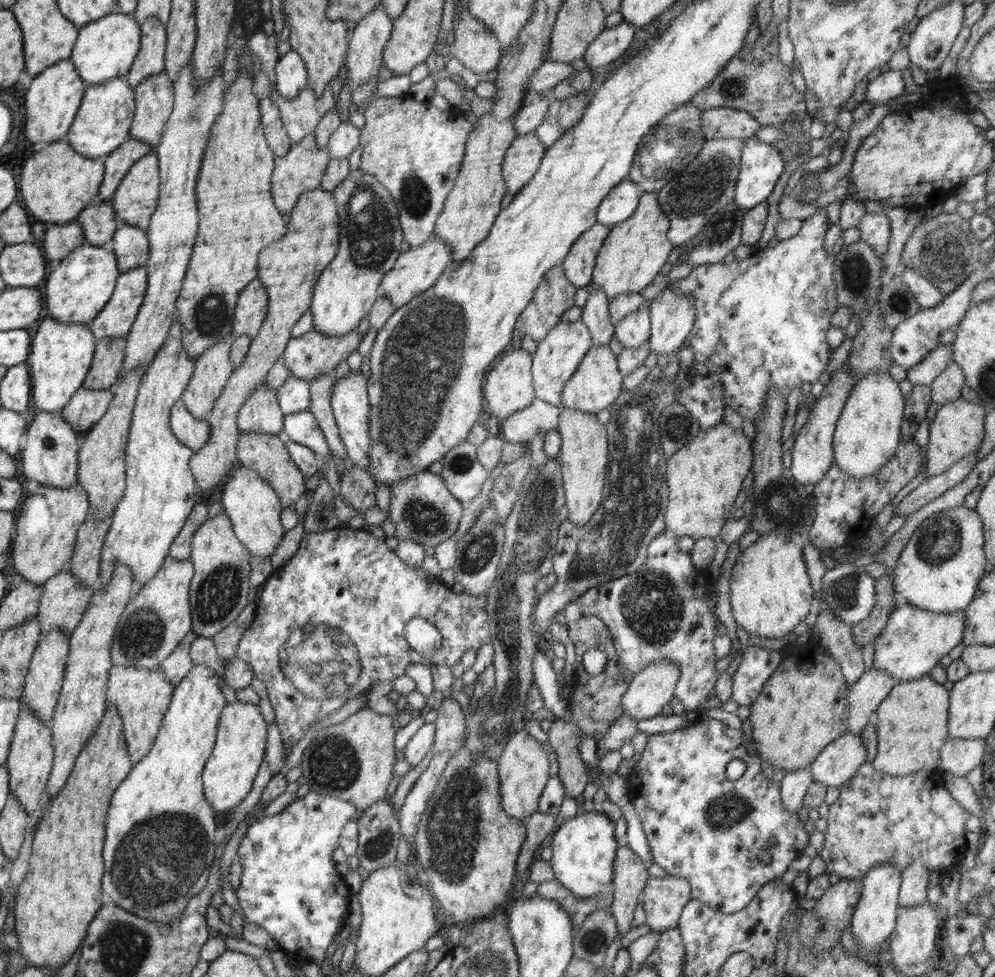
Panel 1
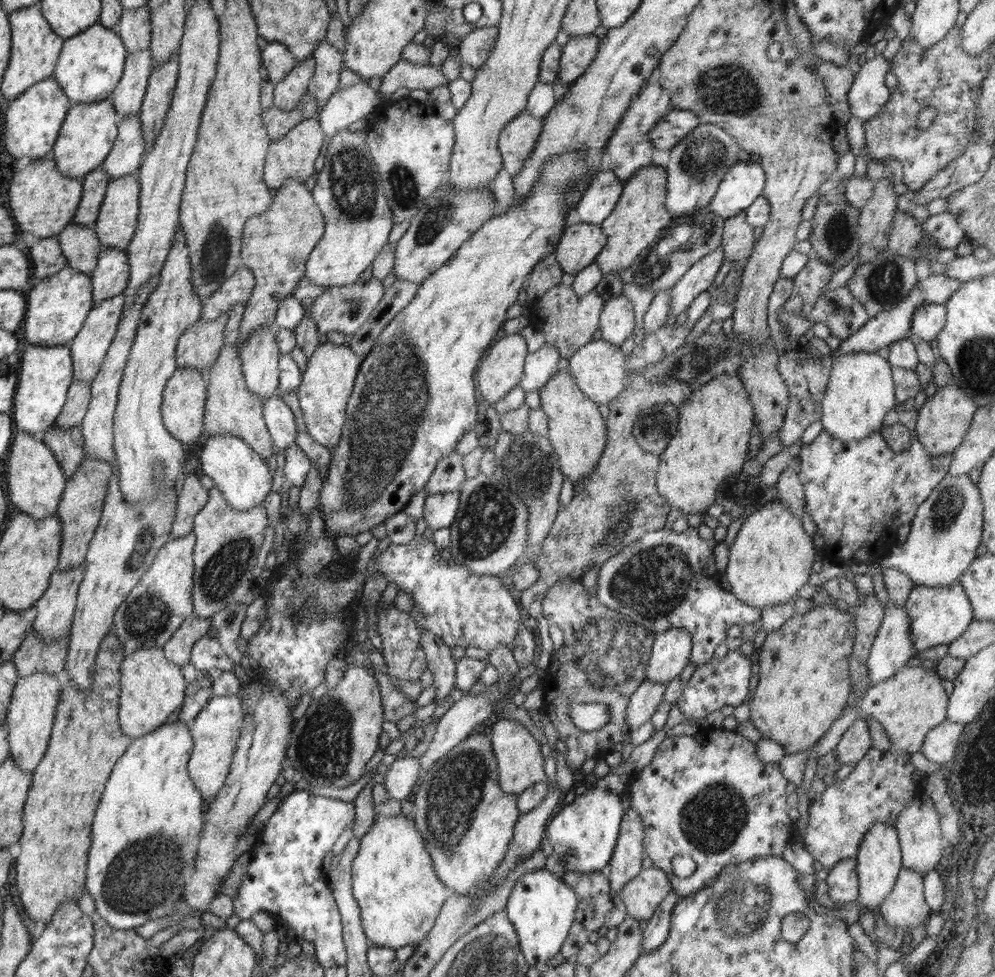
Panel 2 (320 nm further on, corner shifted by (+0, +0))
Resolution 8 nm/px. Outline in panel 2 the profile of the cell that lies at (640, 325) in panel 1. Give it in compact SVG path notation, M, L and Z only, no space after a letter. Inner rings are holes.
M621 294L604 303L599 318L604 340L620 347L633 333L634 324L634 307L629 298Z

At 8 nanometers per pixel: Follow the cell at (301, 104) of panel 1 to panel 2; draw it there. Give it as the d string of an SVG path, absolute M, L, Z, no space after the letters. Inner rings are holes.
M310 56L304 62L297 62L286 77L275 83L274 107L286 112L294 109L299 100L307 93L316 65L313 56Z

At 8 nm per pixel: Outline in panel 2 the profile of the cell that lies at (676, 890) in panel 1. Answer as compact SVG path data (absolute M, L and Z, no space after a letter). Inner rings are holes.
M652 866L629 880L619 896L624 901L627 916L645 923L672 890L666 873Z

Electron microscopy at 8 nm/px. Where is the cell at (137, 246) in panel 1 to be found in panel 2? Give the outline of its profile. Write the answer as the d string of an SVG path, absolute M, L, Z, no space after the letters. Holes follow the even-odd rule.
M104 249L99 254L96 269L89 276L92 281L93 306L121 294L128 284L129 271L126 250Z

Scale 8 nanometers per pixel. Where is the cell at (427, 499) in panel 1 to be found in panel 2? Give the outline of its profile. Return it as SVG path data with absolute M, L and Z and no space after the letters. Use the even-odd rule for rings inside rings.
M459 492L428 495L424 504L424 520L429 528L436 531L450 528L459 506Z

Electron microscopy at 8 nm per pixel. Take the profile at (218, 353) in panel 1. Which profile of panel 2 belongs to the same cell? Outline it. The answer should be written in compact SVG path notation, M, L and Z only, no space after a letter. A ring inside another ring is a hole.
M223 314L214 320L200 320L182 333L176 345L176 364L204 372L217 361L220 349L224 346L223 330L228 315Z

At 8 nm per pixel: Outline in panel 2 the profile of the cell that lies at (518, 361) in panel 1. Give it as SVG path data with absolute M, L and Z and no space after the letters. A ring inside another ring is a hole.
M509 334L492 345L481 358L476 369L475 382L491 404L504 398L523 377L525 358L528 355L526 341L520 334Z

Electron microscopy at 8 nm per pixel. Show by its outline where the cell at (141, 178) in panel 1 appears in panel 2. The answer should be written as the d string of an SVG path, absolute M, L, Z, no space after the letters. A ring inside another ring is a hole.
M138 173L108 183L94 226L97 237L107 248L126 250L138 224L140 197Z

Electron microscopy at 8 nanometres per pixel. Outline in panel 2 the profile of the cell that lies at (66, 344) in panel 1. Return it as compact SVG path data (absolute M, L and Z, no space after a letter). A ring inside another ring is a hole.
M29 344L21 355L21 371L13 398L14 422L22 433L47 432L56 422L73 380L73 358L68 345Z

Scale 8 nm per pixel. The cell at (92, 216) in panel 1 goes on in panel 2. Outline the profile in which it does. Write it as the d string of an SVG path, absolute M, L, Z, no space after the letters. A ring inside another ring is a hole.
M70 223L56 237L68 267L86 274L96 269L99 254L107 248L100 242L94 227Z

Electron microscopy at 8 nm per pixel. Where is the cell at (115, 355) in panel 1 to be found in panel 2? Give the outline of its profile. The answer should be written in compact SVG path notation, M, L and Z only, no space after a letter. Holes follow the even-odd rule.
M74 380L67 390L67 399L55 422L55 426L71 428L80 426L84 420L91 397L91 382Z

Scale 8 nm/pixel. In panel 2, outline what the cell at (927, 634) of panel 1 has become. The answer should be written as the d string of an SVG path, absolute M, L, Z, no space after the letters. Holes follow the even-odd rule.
M959 581L947 587L913 585L904 608L910 621L910 638L916 652L935 646L949 645L973 621L973 610Z

